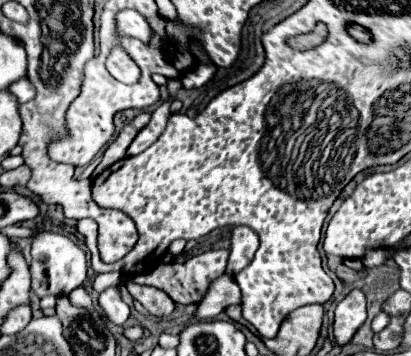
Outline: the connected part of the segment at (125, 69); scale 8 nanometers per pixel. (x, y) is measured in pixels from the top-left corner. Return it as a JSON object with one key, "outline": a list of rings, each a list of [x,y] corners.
{"outline":[[[114,46],[114,48],[110,50],[106,68],[108,68],[108,72],[110,72],[116,80],[120,80],[120,82],[134,84],[134,82],[140,80],[140,68],[138,68],[136,62],[126,54],[126,50],[122,50],[120,46]]]}

